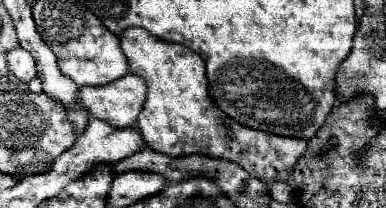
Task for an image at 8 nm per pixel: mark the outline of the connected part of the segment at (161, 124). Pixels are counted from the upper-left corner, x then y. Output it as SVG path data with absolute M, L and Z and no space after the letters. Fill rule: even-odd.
M126 29L120 37L122 51L128 59L130 71L144 77L148 97L140 111L136 129L144 143L164 155L184 157L192 153L228 159L242 165L252 177L272 183L286 181L294 171L296 161L306 151L306 141L292 137L278 137L264 131L244 127L230 115L218 109L208 91L204 59L180 43L166 43L146 33L144 29Z

